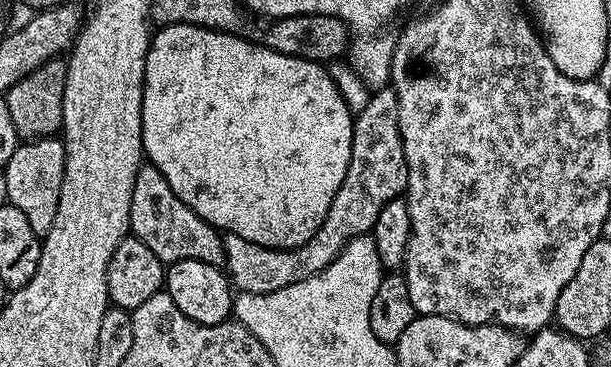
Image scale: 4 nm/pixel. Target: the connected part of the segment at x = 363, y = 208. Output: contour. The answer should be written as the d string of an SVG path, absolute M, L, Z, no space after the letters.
M390 88L374 91L354 115L354 119L353 148L345 180L341 180L341 188L337 188L337 196L333 196L333 204L329 204L329 212L321 228L309 241L292 250L278 250L253 244L245 240L245 236L226 235L223 266L232 287L238 293L268 294L277 292L277 288L309 280L309 276L317 276L317 272L329 268L329 264L337 260L349 240L370 234L373 224L377 224L381 208L406 191L407 165L399 131L395 91Z

